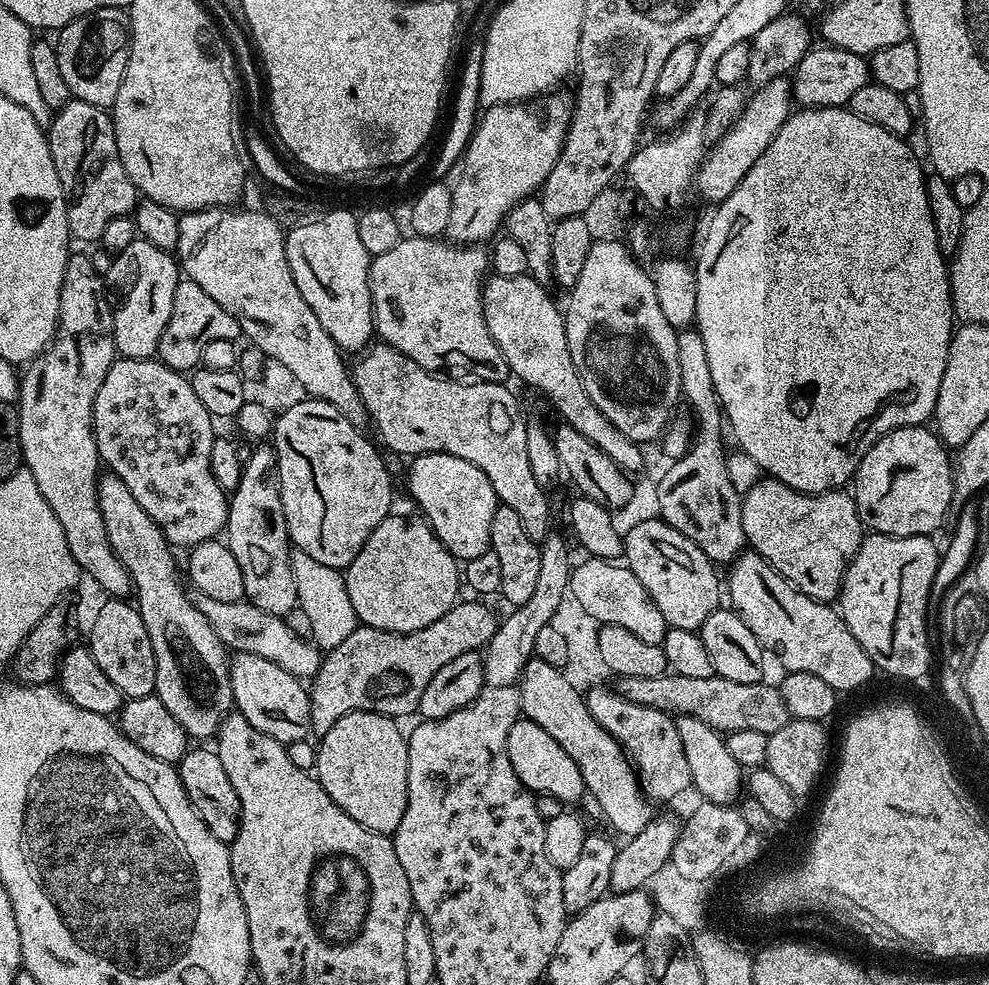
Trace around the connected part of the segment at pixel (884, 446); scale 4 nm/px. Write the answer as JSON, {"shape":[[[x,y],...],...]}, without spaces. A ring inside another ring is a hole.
{"shape":[[[928,426],[895,428],[886,434],[862,458],[854,477],[854,499],[860,521],[865,529],[880,532],[883,536],[931,537],[944,524],[944,515],[952,502],[952,460],[949,449],[935,431]]]}

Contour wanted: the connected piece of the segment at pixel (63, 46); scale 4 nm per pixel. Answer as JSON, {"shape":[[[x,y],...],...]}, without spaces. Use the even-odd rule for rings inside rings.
{"shape":[[[99,8],[65,28],[59,29],[54,43],[58,54],[58,67],[62,69],[62,78],[66,78],[66,86],[70,86],[73,97],[82,102],[90,102],[105,110],[111,109],[118,98],[118,86],[122,86],[122,78],[128,61],[128,45],[130,43],[130,16],[123,8]]]}

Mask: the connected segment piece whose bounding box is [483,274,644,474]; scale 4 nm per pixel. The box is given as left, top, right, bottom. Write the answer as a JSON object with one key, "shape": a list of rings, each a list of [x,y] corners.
{"shape":[[[489,275],[483,281],[484,317],[486,326],[506,358],[509,373],[513,377],[525,380],[532,388],[537,388],[546,399],[556,407],[556,412],[563,423],[568,424],[582,438],[590,438],[602,454],[606,454],[618,467],[629,474],[635,474],[644,464],[641,445],[636,444],[586,394],[582,378],[570,358],[570,346],[566,342],[564,313],[561,305],[556,305],[548,294],[545,285],[533,280],[531,276],[498,276]]]}

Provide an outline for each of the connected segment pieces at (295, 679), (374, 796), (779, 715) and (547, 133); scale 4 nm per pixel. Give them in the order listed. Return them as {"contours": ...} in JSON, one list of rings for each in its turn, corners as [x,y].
{"contours":[[[[235,653],[228,661],[230,670],[230,690],[235,711],[241,712],[254,726],[254,730],[262,730],[279,744],[287,746],[290,742],[309,739],[312,724],[310,718],[310,700],[308,688],[301,677],[290,674],[278,666],[278,662],[270,662],[266,658],[258,658],[258,654]]],[[[351,712],[334,726],[326,735],[319,737],[316,750],[316,766],[314,775],[320,781],[322,790],[330,794],[334,803],[354,822],[366,826],[371,832],[391,834],[395,832],[398,822],[402,822],[402,814],[406,814],[406,798],[408,797],[408,742],[405,733],[395,719],[377,712]]],[[[665,674],[658,678],[622,676],[615,683],[615,691],[619,692],[621,696],[630,698],[630,702],[638,702],[638,706],[650,706],[654,710],[662,710],[676,716],[702,718],[702,722],[706,722],[706,726],[715,728],[721,734],[737,732],[738,730],[758,730],[758,734],[772,736],[774,730],[782,730],[782,726],[786,726],[790,719],[786,710],[786,702],[782,702],[782,694],[775,683],[730,682],[730,678],[722,678],[717,675],[710,678],[682,678],[675,674]]],[[[556,90],[519,104],[499,104],[479,117],[462,157],[464,169],[456,184],[451,185],[450,226],[446,233],[451,243],[480,246],[483,240],[491,241],[514,205],[539,193],[564,149],[573,107],[573,97]]]]}

